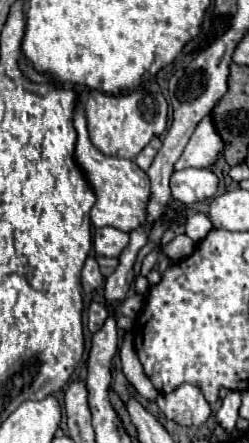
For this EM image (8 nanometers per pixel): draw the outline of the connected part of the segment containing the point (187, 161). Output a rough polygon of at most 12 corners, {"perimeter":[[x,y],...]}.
{"perimeter":[[207,115],[175,163],[211,167],[223,141]]}

